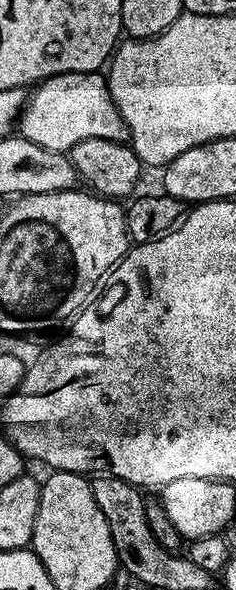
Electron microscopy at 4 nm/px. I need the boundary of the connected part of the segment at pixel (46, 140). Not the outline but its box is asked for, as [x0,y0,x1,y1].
[19,72,129,153]

